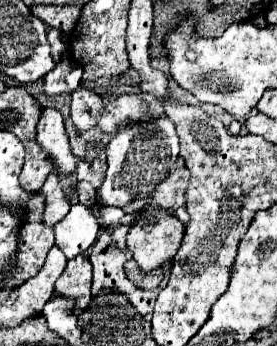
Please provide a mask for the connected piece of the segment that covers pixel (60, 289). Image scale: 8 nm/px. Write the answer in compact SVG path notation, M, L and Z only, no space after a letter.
M82 253L82 255L68 261L64 273L56 281L54 293L74 295L76 297L76 309L80 315L90 305L90 299L92 299L90 285L92 285L92 265L90 265L88 257Z

